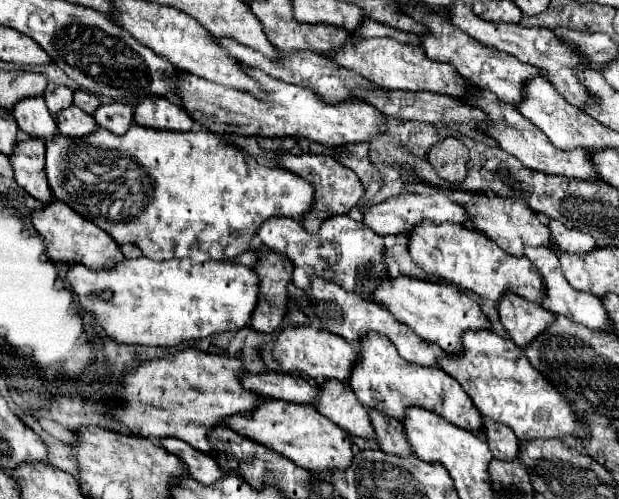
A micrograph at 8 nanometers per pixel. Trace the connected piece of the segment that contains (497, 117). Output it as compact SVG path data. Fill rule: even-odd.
M483 92L481 100L467 100L467 102L479 104L479 108L483 112L487 112L487 116L493 120L493 128L481 128L481 130L485 130L489 136L493 136L505 152L519 158L527 168L533 168L533 170L539 170L539 172L545 172L545 174L565 176L565 178L571 178L571 180L603 182L603 178L597 172L597 166L591 160L591 154L585 148L575 148L575 150L569 150L569 152L555 148L539 128L535 128L529 120L525 120L521 116L517 106L511 106L511 104L497 100L497 96L493 96L491 92Z

